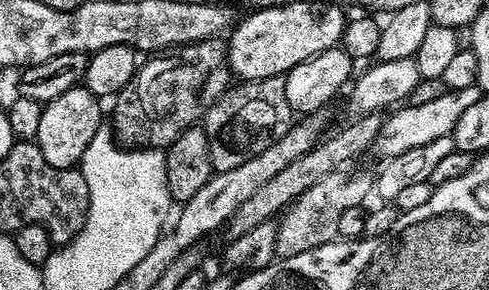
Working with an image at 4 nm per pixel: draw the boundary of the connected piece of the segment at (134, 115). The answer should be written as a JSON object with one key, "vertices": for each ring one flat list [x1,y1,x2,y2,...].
{"vertices":[[215,37,202,39,198,43,186,43,183,47,167,50,165,53,155,54,141,64,138,73,134,77,132,86,119,91,114,103,114,127,112,135,123,148,126,149,165,149,169,147,184,129,195,126,205,116,206,110,232,83,230,70,230,57,228,43,225,38]]}

